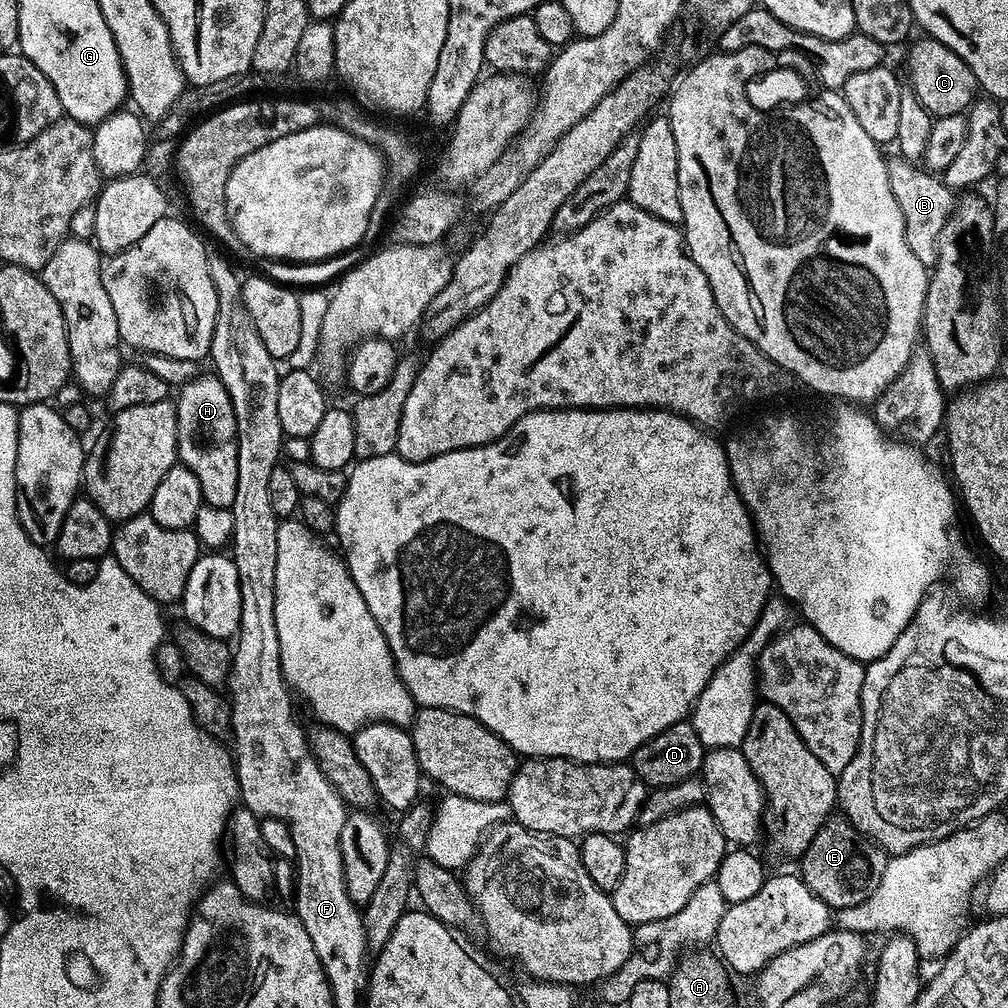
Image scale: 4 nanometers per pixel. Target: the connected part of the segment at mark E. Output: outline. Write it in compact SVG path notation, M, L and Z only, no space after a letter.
M833 814L820 827L818 834L814 834L814 842L810 842L804 855L799 857L798 875L813 894L828 904L829 909L837 910L865 902L877 889L888 859L879 844L864 836L843 815Z

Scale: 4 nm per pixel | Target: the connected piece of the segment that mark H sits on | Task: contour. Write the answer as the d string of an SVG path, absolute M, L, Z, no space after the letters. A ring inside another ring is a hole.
M200 374L195 379L183 385L175 393L174 403L176 406L176 417L178 418L178 450L176 451L179 463L184 464L194 474L194 478L198 478L198 486L204 495L205 504L213 504L214 506L222 506L223 508L231 508L234 502L234 493L238 487L238 426L234 418L234 406L230 402L230 394L226 392L226 386L222 386L222 382L214 374Z

